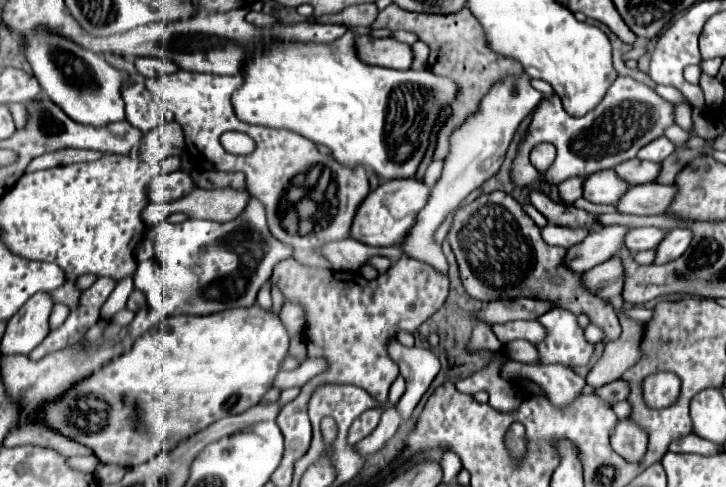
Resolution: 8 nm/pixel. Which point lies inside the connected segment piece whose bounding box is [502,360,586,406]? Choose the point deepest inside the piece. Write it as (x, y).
(563, 384)

